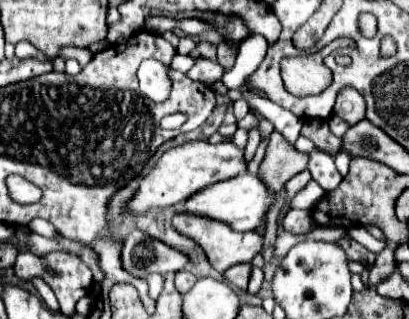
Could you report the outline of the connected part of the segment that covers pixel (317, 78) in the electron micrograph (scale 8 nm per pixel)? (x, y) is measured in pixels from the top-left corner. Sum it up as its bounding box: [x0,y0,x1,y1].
[281,39,353,95]

